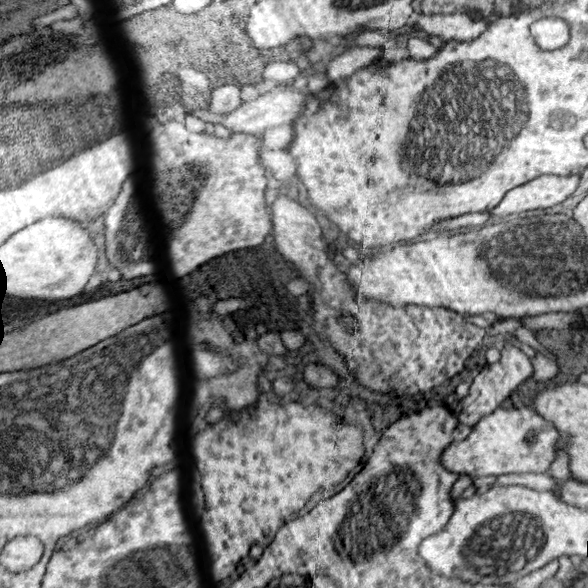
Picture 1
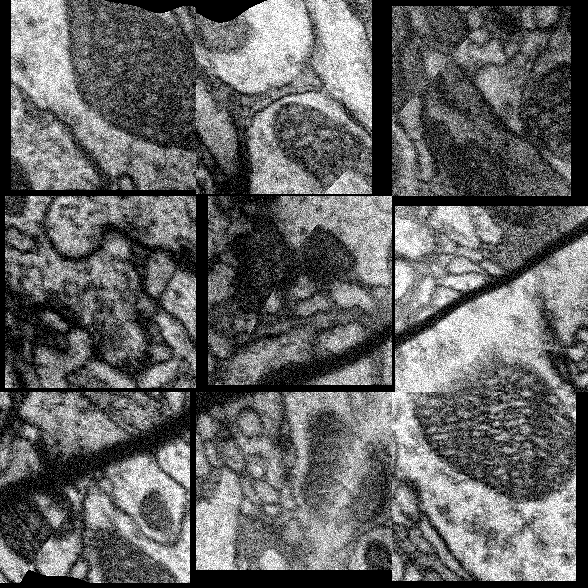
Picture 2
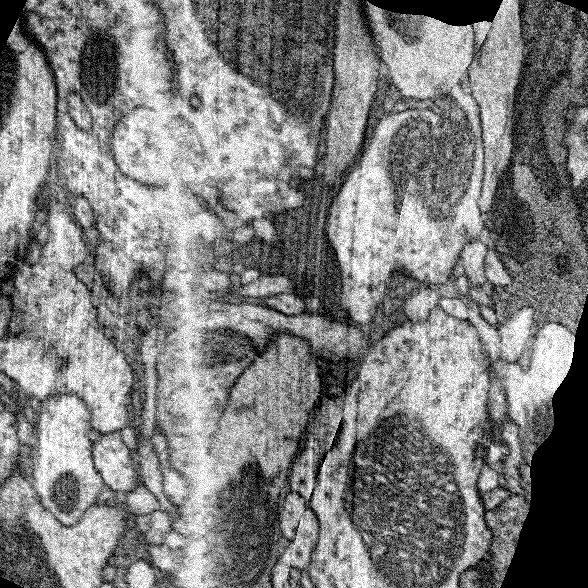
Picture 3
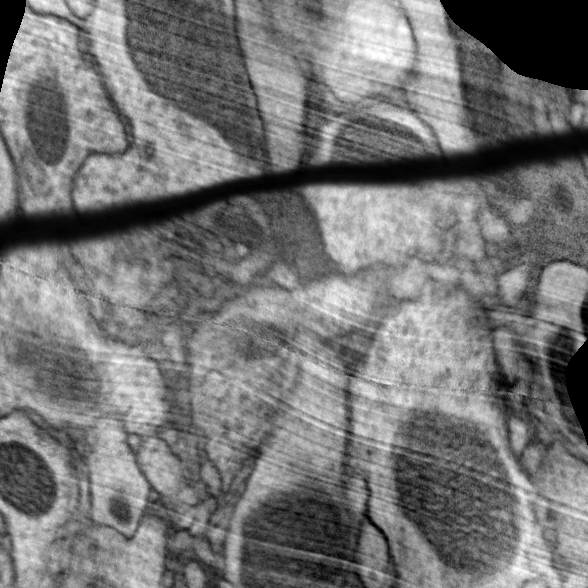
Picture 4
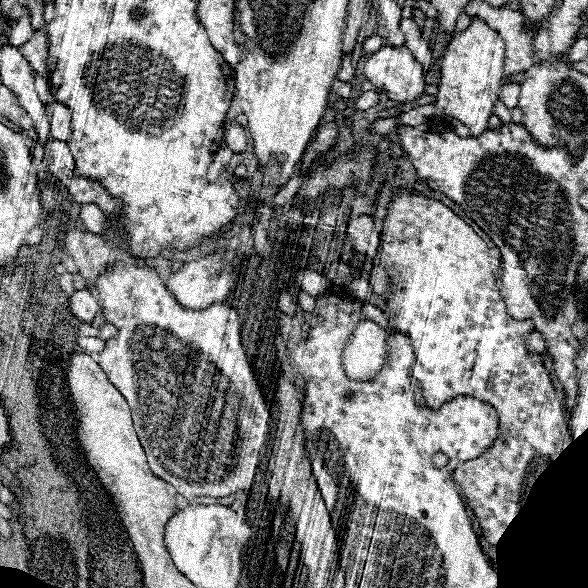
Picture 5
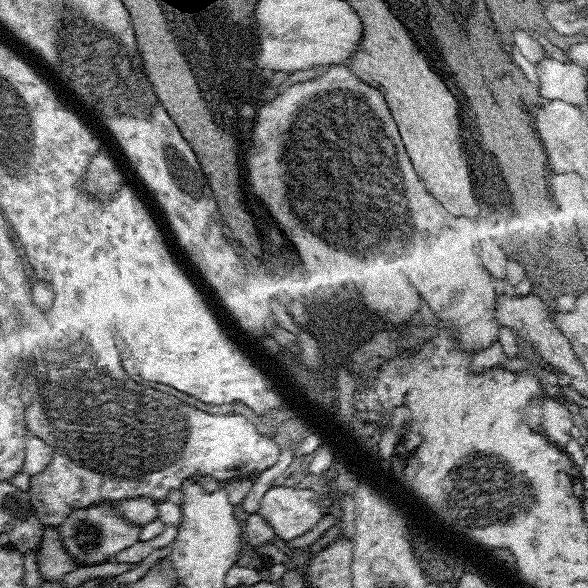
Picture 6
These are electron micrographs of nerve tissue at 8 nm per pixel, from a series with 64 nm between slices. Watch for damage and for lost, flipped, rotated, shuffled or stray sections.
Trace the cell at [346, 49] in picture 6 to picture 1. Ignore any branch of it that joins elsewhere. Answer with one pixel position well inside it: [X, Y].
[44, 265]

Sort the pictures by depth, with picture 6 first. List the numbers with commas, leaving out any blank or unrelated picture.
6, 5, 1, 4, 3, 2

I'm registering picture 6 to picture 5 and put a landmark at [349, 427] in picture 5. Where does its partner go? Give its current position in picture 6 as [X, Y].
[167, 198]

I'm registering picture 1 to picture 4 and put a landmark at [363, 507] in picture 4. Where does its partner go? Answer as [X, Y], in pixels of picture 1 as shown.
[484, 215]

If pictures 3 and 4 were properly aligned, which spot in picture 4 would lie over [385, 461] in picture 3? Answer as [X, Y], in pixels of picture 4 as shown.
[424, 454]

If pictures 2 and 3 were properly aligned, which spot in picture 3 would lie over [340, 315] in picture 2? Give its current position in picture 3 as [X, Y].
[302, 320]

